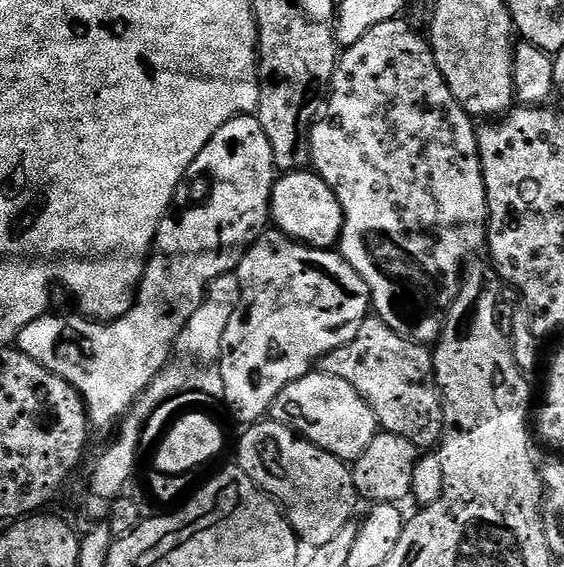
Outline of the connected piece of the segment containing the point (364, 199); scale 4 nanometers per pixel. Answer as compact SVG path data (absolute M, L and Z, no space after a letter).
M397 16L384 23L376 23L376 27L372 27L368 35L364 35L364 39L349 46L339 56L334 78L330 81L330 91L326 98L324 112L310 130L310 160L313 172L322 177L324 183L332 187L336 199L340 199L340 207L344 215L340 252L343 259L358 272L360 279L368 283L373 312L384 323L388 323L388 327L392 327L396 335L414 341L418 345L430 347L437 342L442 328L446 325L445 316L439 314L450 308L454 297L458 294L460 274L467 260L477 254L474 253L477 249L487 248L486 188L484 187L484 171L478 154L478 129L475 122L452 95L436 63L434 50L430 48L429 40L423 34L421 37L408 22L402 20L401 16Z

